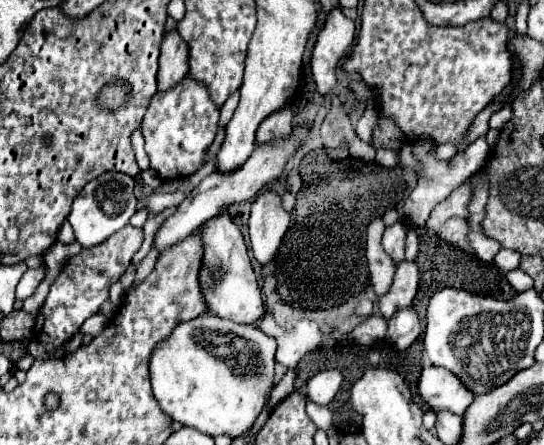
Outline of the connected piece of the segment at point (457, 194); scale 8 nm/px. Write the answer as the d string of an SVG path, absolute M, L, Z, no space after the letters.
M468 177L458 189L454 189L442 203L438 203L426 223L428 229L434 229L438 231L440 225L450 219L450 217L462 217L462 219L468 219L470 217L470 211L468 211L468 205L470 205L470 199L472 199L472 177Z

